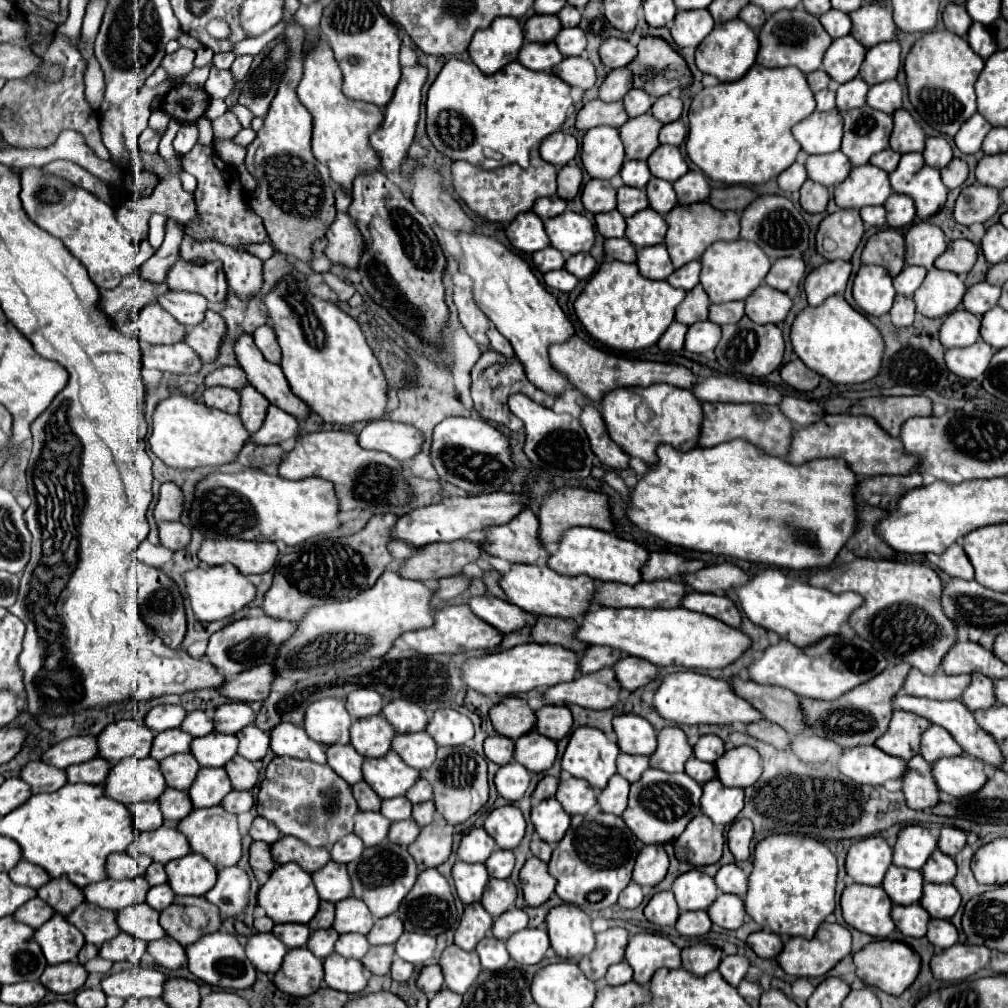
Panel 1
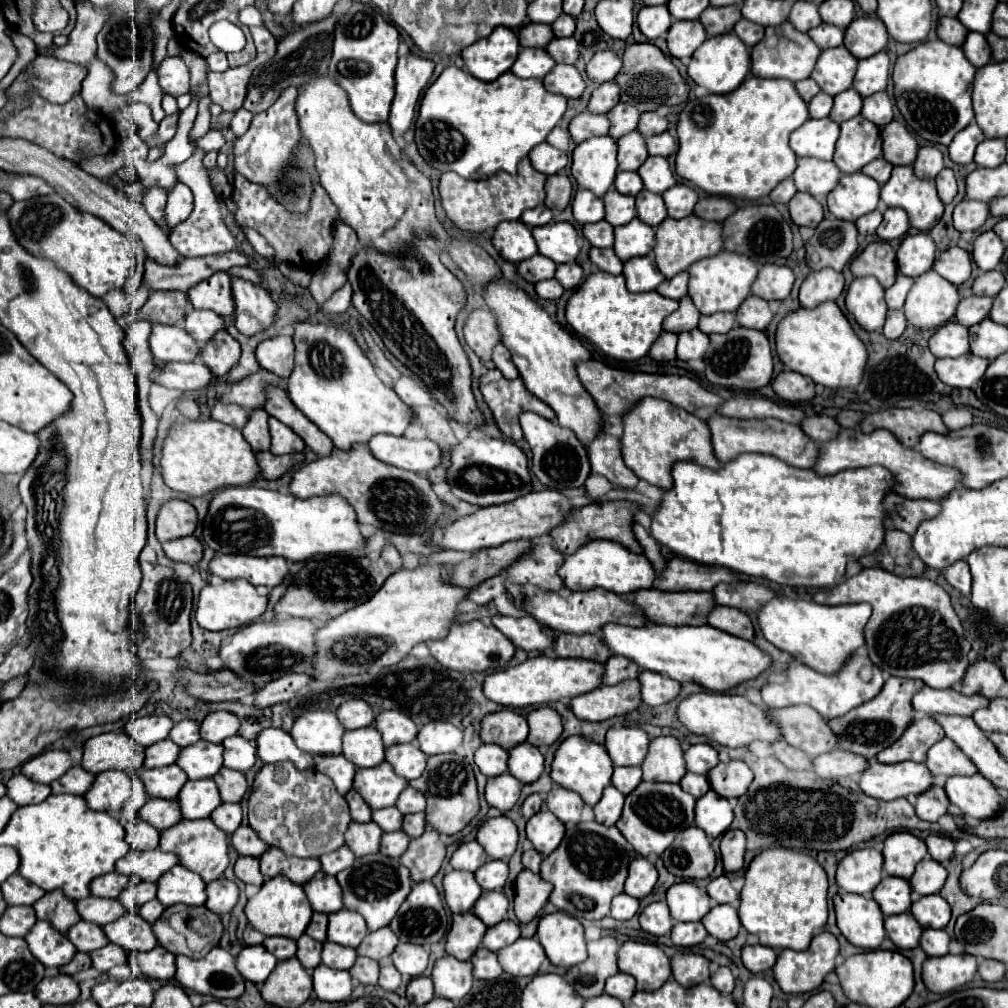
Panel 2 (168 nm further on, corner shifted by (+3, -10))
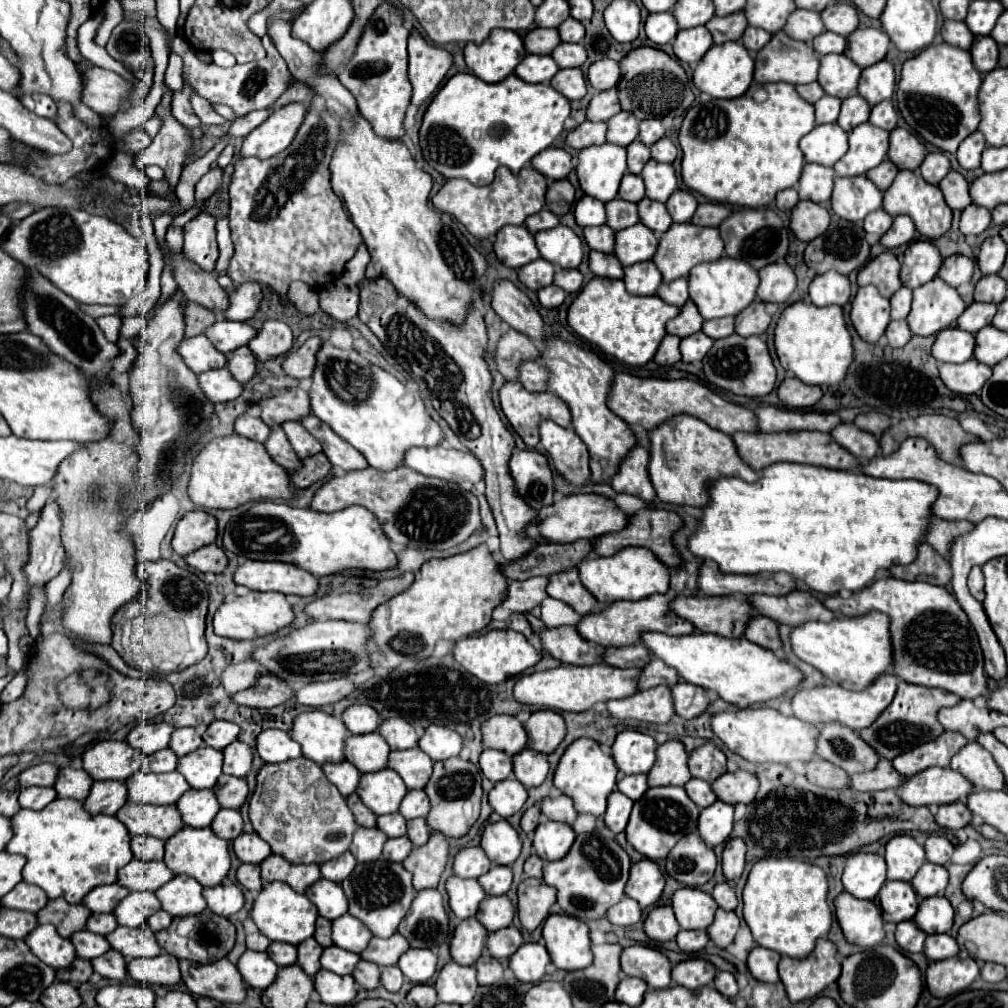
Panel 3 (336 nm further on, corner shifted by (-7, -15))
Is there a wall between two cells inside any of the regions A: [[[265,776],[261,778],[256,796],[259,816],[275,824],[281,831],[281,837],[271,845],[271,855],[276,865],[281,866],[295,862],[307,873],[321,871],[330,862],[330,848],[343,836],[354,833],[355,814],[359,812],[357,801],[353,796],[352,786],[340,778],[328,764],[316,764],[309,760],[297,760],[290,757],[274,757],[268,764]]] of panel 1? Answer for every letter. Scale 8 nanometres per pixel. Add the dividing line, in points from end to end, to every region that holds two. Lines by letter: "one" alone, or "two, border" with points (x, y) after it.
A: two, border (282, 835), (293, 835), (313, 846), (323, 846), (329, 849)

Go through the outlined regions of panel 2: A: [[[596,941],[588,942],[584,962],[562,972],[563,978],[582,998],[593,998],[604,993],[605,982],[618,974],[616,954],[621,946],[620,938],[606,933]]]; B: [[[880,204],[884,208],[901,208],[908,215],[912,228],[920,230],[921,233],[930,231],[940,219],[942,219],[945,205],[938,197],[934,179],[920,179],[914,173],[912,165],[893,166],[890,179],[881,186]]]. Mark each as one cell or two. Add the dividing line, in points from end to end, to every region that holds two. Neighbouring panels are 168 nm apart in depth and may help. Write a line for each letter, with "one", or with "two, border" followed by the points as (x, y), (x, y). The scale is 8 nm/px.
A: one
B: one

